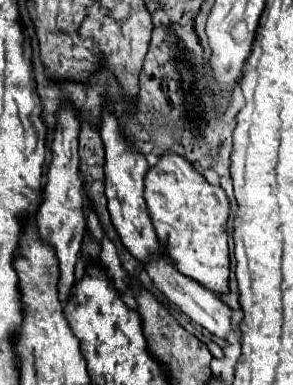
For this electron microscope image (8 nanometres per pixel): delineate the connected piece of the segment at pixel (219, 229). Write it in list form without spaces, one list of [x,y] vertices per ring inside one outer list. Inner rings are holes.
[[[162,155],[156,167],[146,173],[144,199],[154,223],[160,245],[168,251],[174,267],[196,279],[206,289],[226,295],[230,257],[228,257],[228,217],[230,199],[222,187],[210,185],[186,159],[180,155]]]

